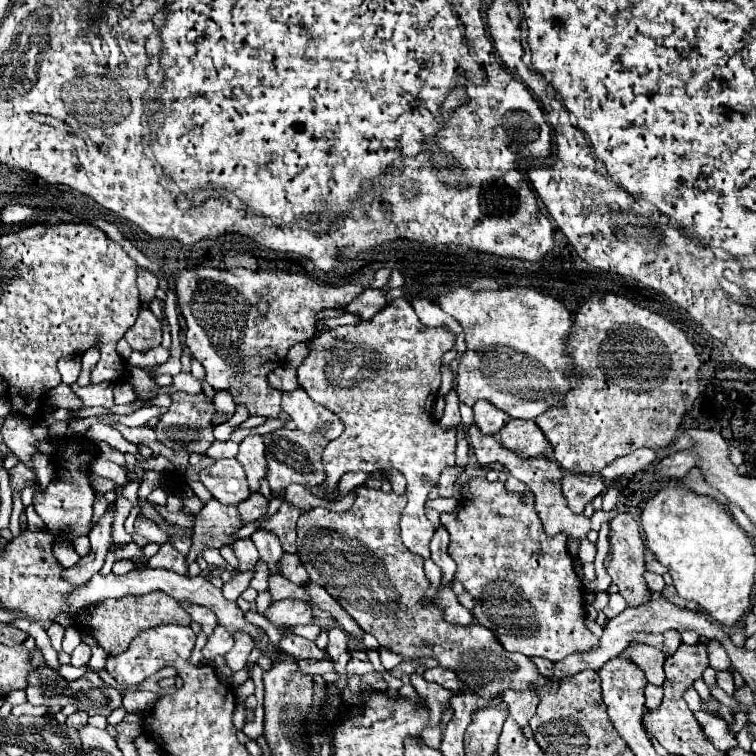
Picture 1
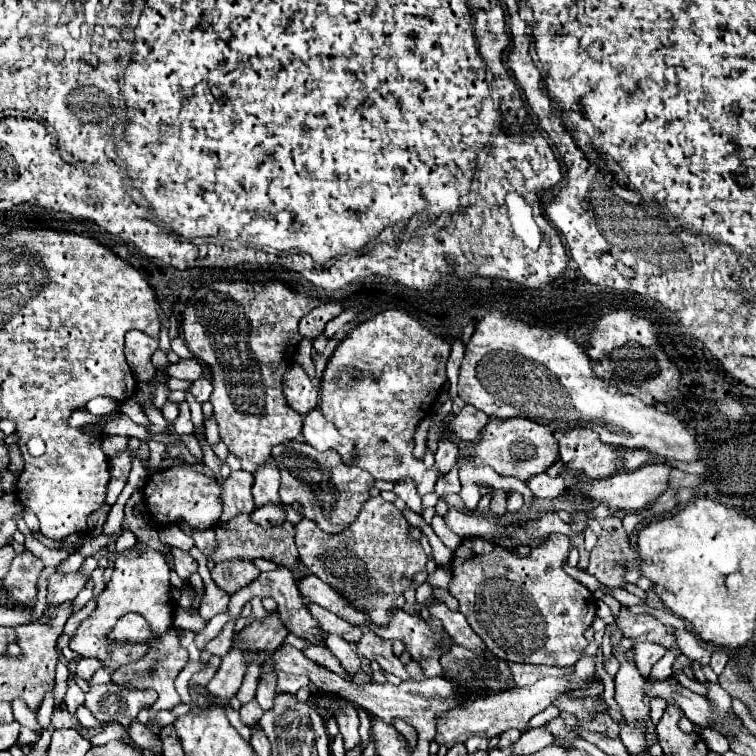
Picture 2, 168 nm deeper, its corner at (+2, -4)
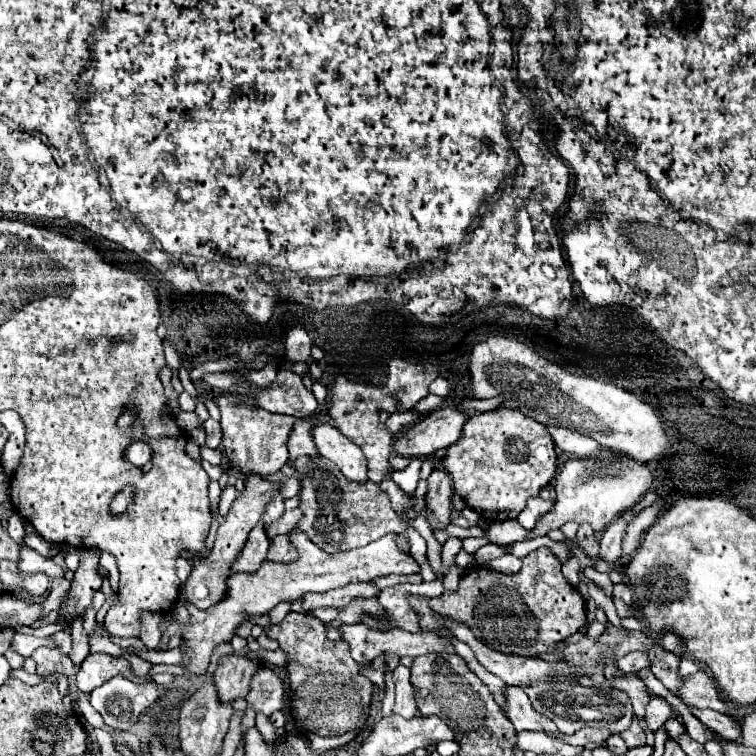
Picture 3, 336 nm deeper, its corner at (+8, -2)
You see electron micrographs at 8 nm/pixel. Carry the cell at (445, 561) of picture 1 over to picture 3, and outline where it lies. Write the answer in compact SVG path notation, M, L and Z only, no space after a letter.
M507 686L507 718L513 722L515 730L537 730L537 732L545 732L547 736L555 734L555 736L563 736L555 722L545 718L543 714L537 714L531 708L531 702L527 698L527 694L517 688L517 686Z

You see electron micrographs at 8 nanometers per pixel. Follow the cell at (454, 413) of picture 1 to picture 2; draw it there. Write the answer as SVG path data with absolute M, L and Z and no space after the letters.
M445 434L441 440L439 440L439 446L437 446L437 452L435 452L435 464L437 464L437 468L443 472L443 474L447 474L451 468L453 468L453 464L455 464L455 460L457 460L457 444L455 444L455 440L449 436L449 434Z

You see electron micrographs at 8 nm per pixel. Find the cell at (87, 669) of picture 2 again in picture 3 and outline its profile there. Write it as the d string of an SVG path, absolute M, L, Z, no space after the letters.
M97 652L97 654L91 654L83 660L81 670L77 672L75 680L77 680L79 690L89 694L91 690L103 686L111 678L115 678L119 674L125 674L125 672L131 672L129 660L125 660L121 656L111 656L111 654Z

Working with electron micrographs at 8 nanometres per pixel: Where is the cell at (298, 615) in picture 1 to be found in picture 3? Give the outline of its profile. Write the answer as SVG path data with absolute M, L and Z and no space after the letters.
M241 654L225 656L213 674L213 684L219 700L233 702L237 698L245 698L249 692L249 682L255 672L257 666L249 658Z

